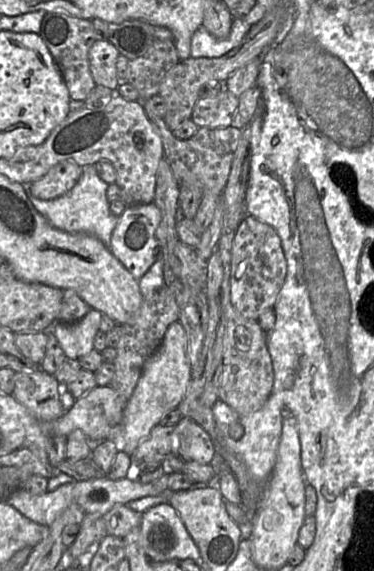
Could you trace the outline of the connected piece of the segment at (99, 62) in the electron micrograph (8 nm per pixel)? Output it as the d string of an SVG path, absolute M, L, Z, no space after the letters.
M98 39L90 49L90 71L96 85L116 91L121 81L117 76L116 61L120 52L108 40Z

